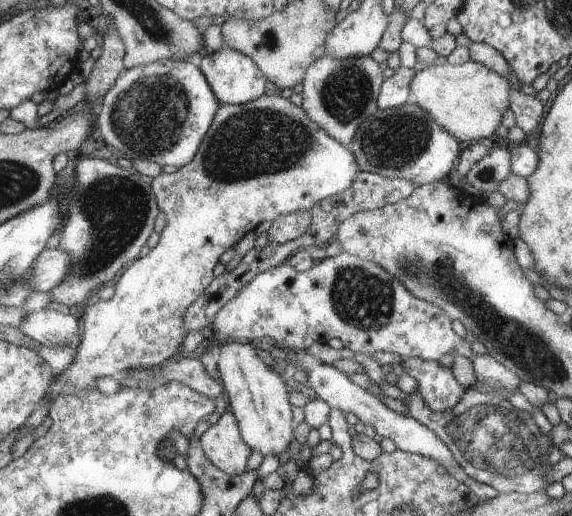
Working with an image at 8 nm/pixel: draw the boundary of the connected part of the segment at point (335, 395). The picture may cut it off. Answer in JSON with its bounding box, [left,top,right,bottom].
[275,341,499,499]

